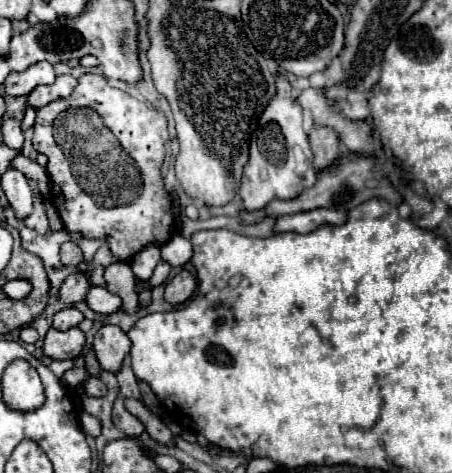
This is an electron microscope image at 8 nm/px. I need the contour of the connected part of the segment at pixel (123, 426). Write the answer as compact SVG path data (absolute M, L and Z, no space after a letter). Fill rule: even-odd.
M121 396L115 400L112 410L112 419L114 425L126 436L137 437L145 431L143 424L141 424L135 416L131 416L131 414L125 410Z

